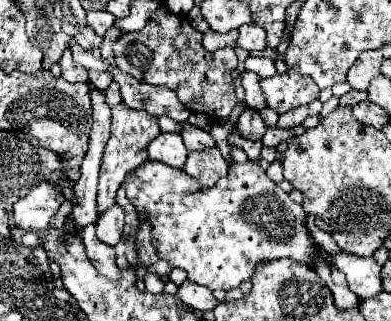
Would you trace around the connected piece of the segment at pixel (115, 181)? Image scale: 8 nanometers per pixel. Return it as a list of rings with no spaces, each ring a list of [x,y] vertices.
[[[119,103],[117,107],[111,109],[113,113],[113,125],[111,125],[111,137],[105,145],[103,151],[103,161],[101,161],[101,175],[99,175],[99,195],[97,195],[97,209],[99,213],[105,211],[109,205],[115,205],[115,193],[121,187],[121,181],[129,171],[133,171],[137,165],[147,161],[147,145],[153,141],[153,137],[161,135],[159,121],[157,117],[145,113],[145,111],[135,111],[129,109],[125,103]]]

